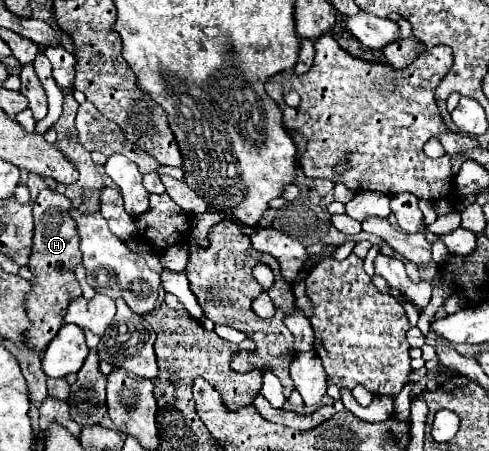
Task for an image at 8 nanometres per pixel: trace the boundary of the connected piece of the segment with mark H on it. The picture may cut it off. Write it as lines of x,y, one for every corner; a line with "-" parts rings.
41,190
37,200
33,202
33,252
29,256
29,270
33,272
31,292
25,298
25,314
29,316
31,326
25,330
25,344
33,352
43,352
47,344
55,338
59,328
63,326
63,316
67,312
67,304
81,296
79,282
75,278
75,266
81,262
79,236
73,218
69,218
71,200
59,196
53,190

